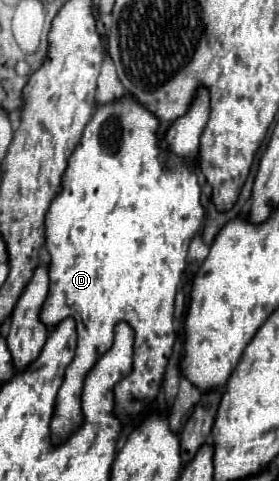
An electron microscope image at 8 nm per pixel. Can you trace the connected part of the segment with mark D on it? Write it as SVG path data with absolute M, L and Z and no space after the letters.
M204 87L196 91L196 97L186 111L166 131L166 149L158 143L160 119L142 107L134 97L124 95L112 103L96 103L94 115L86 125L80 143L74 147L68 167L62 175L62 191L52 199L46 213L46 249L50 253L50 291L42 307L40 319L48 327L58 325L66 317L76 319L78 347L74 361L66 369L64 383L58 391L56 413L52 419L52 441L66 441L82 425L80 393L86 373L94 367L96 359L112 347L114 325L126 321L134 333L134 369L116 385L116 415L122 421L130 421L132 415L144 413L154 401L168 357L174 345L174 297L186 267L188 245L200 231L204 209L200 205L200 185L196 177L196 159L200 151L200 135L208 123L210 97Z

